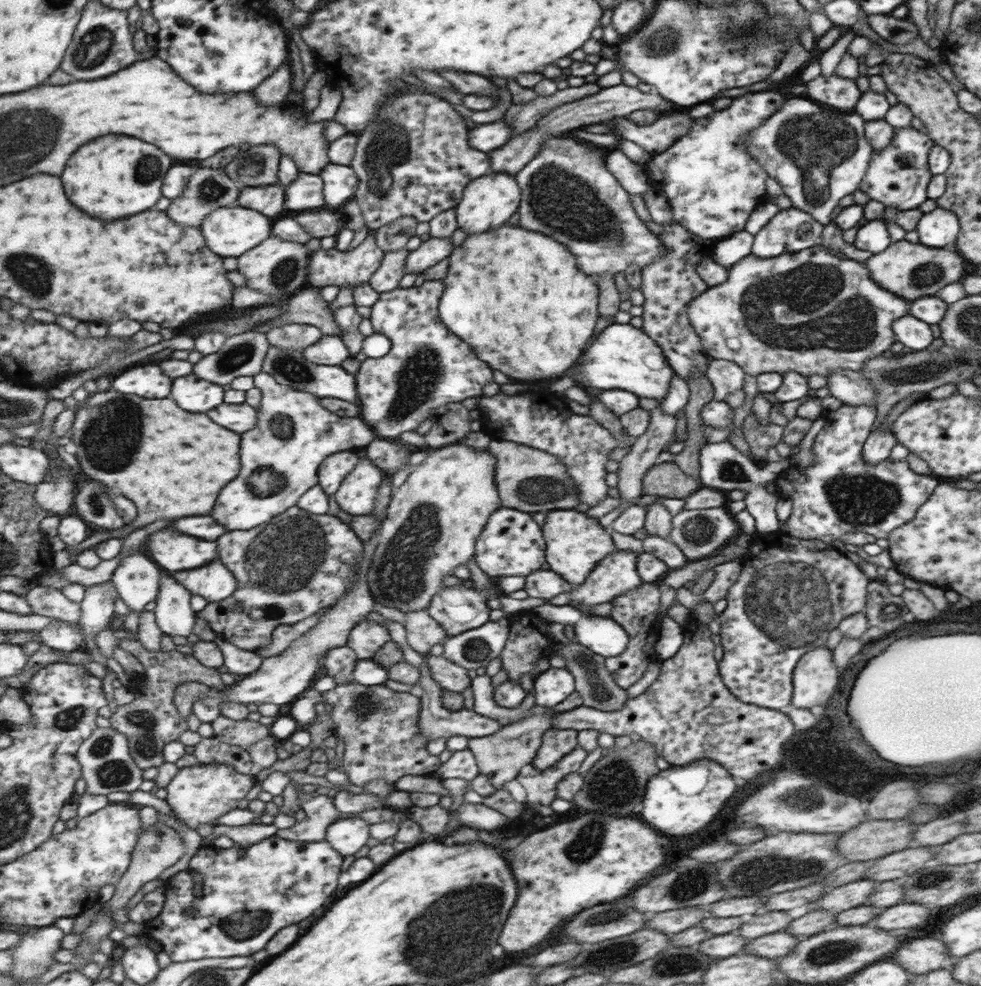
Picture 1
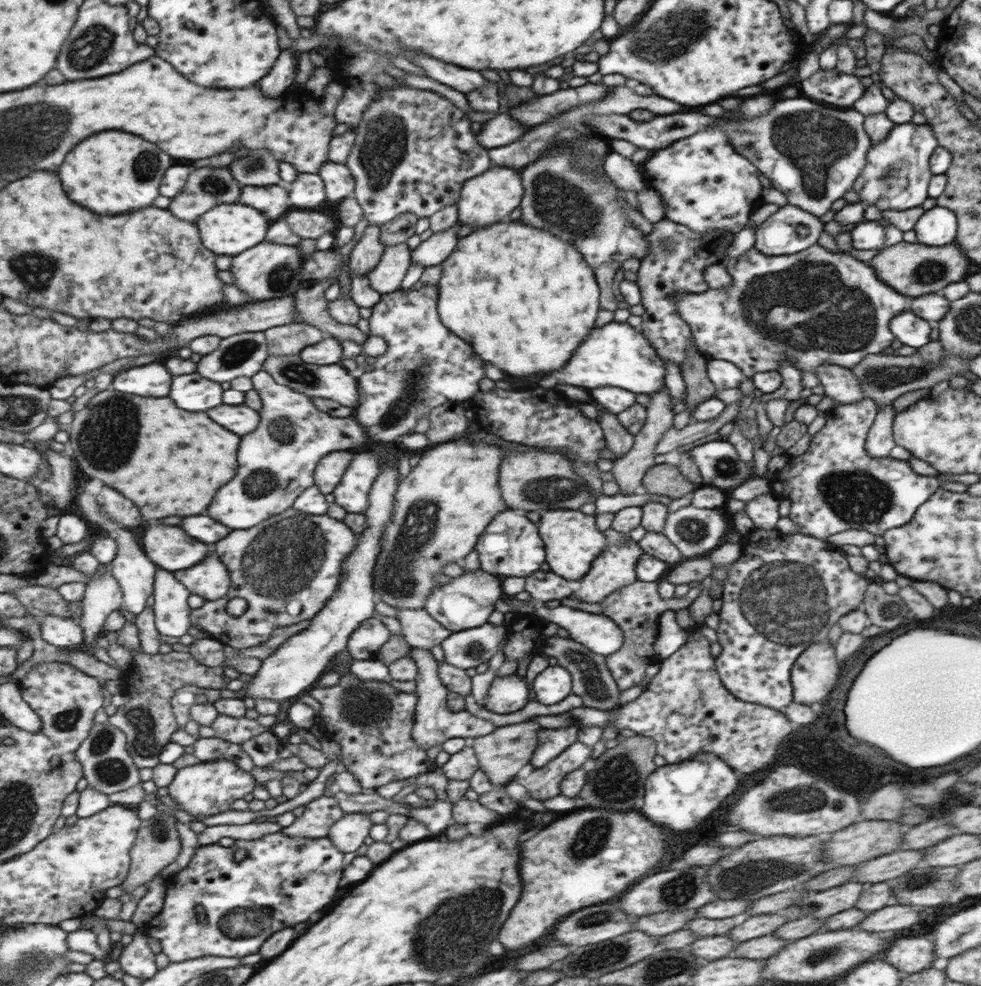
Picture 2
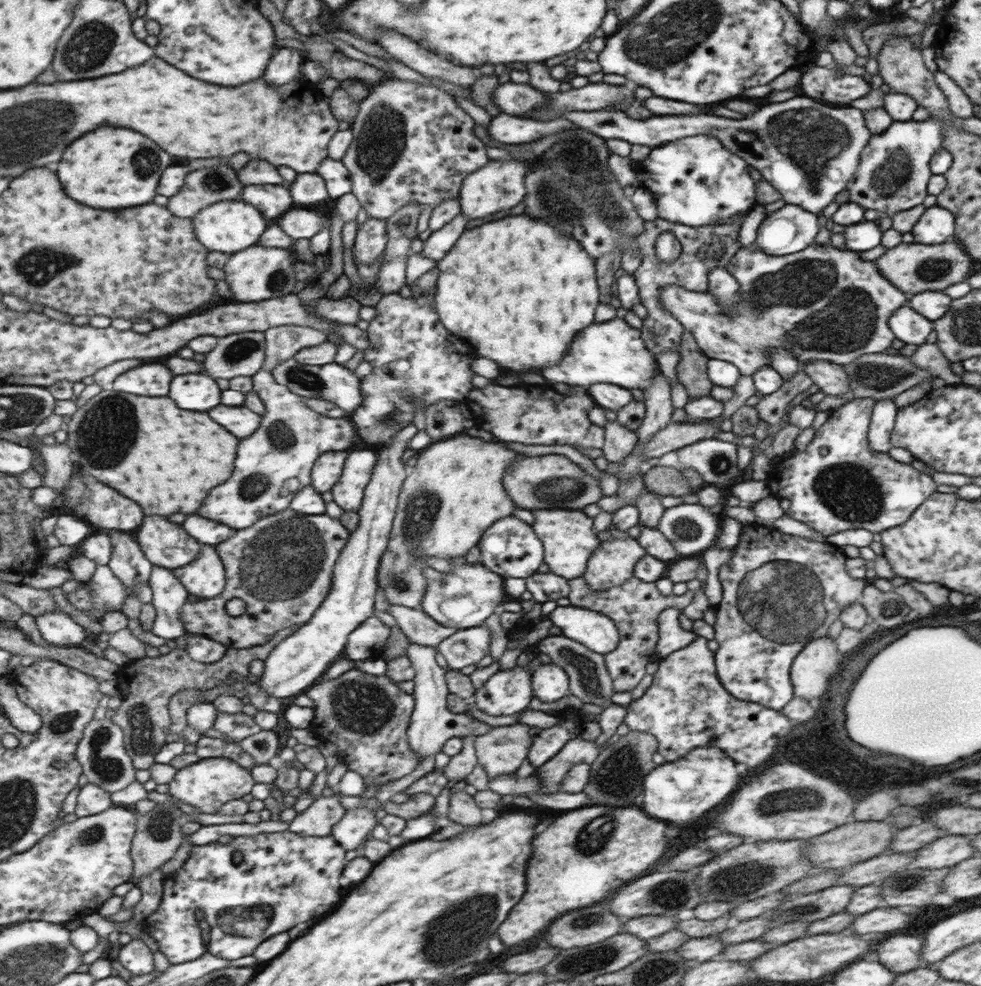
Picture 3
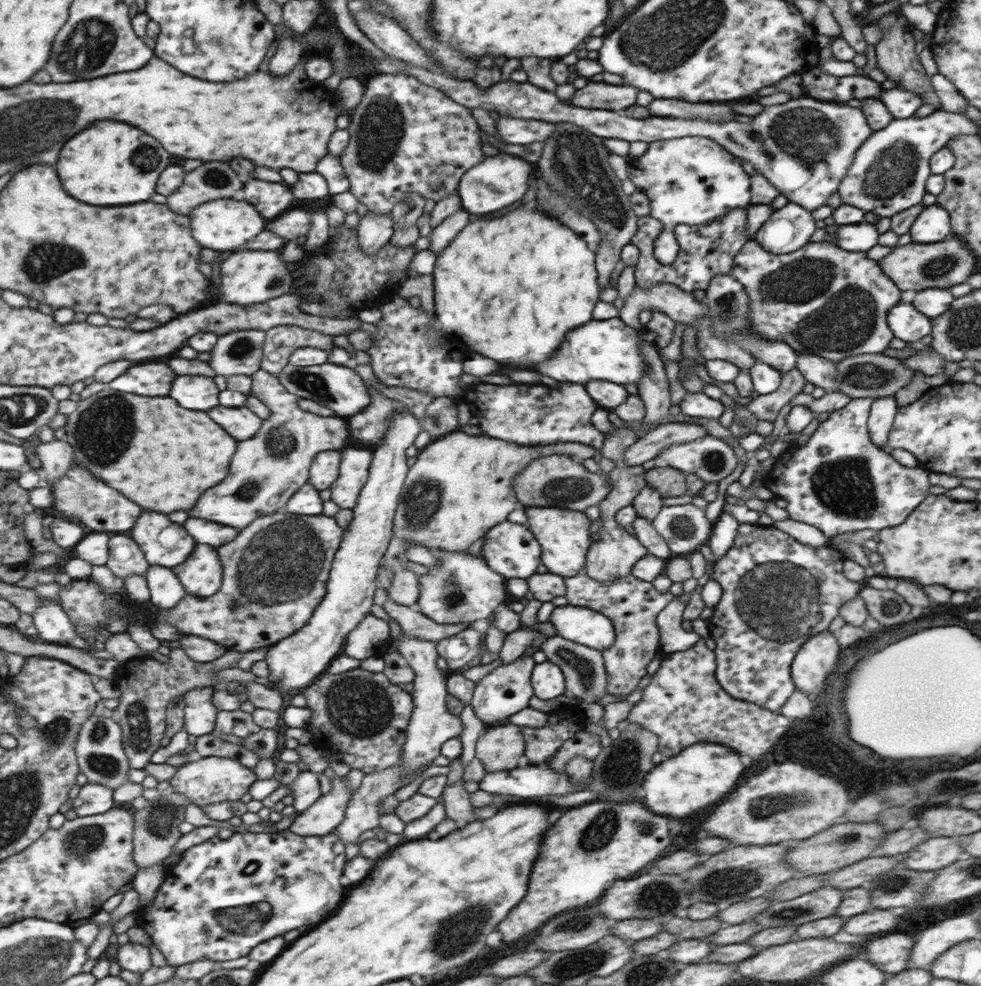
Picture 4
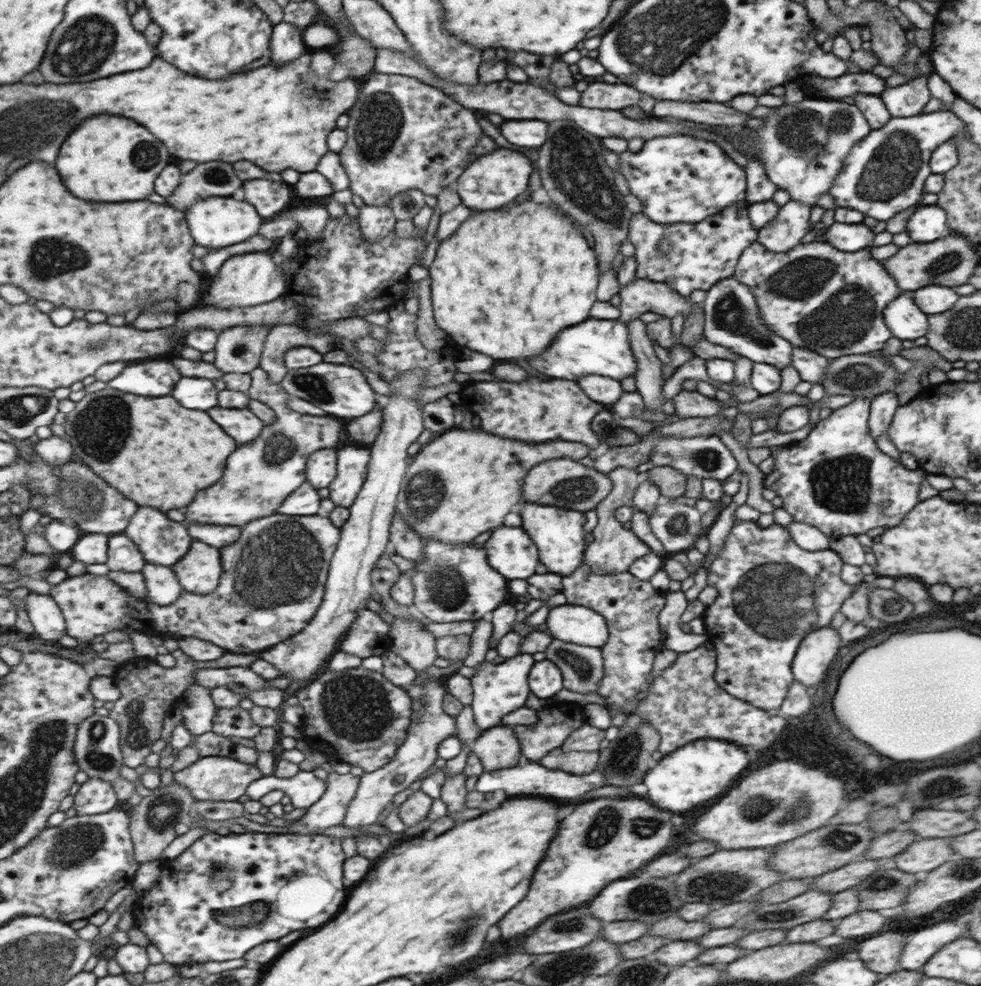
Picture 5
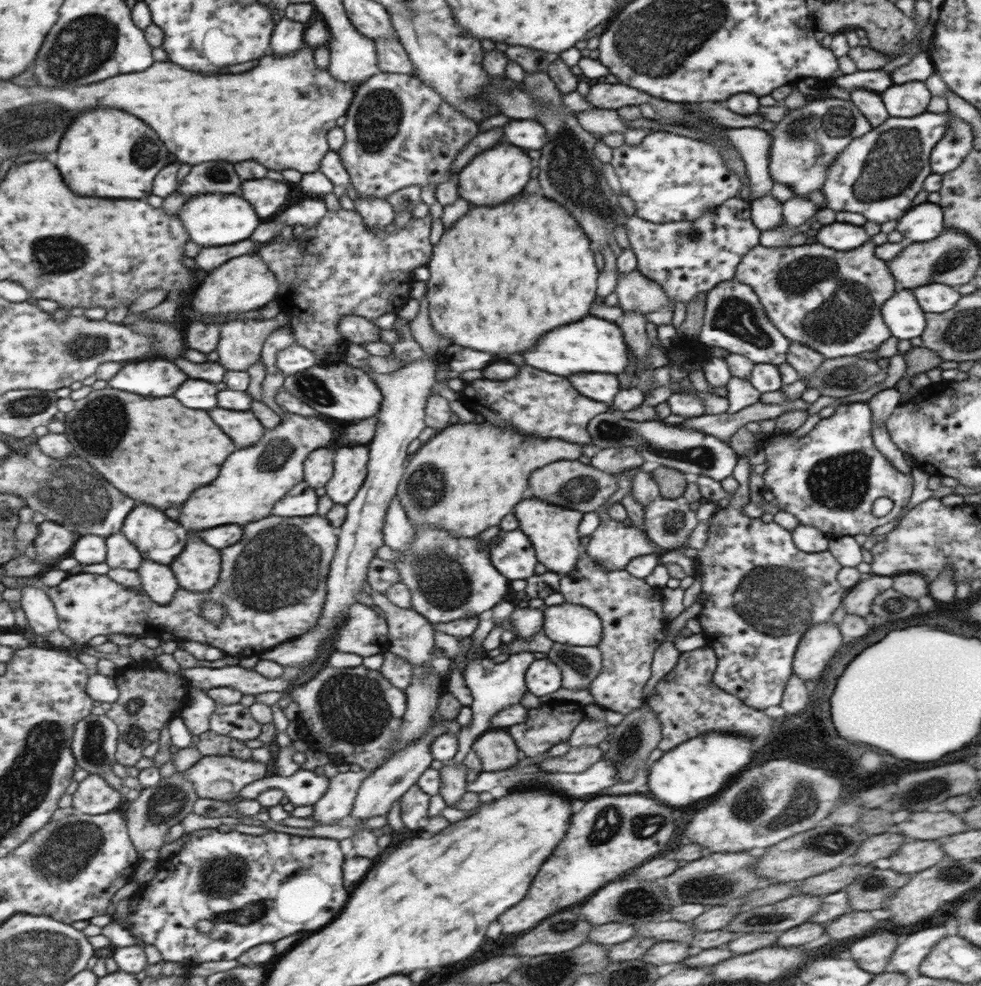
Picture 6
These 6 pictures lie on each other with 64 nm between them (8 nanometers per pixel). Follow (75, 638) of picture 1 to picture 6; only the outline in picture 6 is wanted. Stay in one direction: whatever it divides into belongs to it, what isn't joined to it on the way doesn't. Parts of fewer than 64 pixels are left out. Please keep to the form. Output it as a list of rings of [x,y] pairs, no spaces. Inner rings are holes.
[[[23,585],[20,590],[22,592],[20,604],[33,631],[41,635],[60,630],[55,602],[51,601],[46,593],[47,589]]]

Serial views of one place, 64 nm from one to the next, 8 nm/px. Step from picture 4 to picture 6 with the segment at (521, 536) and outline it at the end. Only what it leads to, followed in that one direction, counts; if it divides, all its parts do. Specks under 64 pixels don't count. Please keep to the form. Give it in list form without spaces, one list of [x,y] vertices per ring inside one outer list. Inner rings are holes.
[[[500,530],[495,536],[497,543],[491,544],[493,566],[507,580],[526,580],[534,575],[535,559],[533,547],[521,530]]]

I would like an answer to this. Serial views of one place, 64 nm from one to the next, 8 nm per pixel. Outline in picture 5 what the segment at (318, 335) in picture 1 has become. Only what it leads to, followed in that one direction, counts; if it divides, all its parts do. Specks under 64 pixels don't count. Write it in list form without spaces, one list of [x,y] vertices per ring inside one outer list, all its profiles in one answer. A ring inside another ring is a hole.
[[[295,324],[275,326],[268,334],[260,366],[277,384],[282,384],[288,373],[284,359],[286,352],[295,347],[313,347],[323,354],[335,349],[328,336],[312,334]]]

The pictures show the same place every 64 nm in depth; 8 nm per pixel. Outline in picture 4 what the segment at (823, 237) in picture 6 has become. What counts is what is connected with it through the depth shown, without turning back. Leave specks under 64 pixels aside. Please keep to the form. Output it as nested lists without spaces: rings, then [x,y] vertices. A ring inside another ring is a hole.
[[[871,224],[837,225],[833,236],[838,247],[847,252],[865,252],[877,244],[877,232]]]

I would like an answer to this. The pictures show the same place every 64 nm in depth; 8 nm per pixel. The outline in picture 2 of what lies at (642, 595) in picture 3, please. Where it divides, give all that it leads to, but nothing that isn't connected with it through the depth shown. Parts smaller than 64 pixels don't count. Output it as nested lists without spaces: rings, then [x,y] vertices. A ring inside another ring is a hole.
[[[638,578],[630,586],[615,591],[613,595],[607,596],[605,600],[597,602],[601,607],[601,614],[610,619],[621,629],[623,642],[621,646],[611,655],[604,657],[605,667],[610,672],[611,678],[615,682],[619,691],[627,690],[631,686],[641,682],[641,678],[646,677],[646,670],[650,664],[659,663],[653,650],[655,634],[657,634],[657,614],[661,614],[667,609],[687,608],[692,601],[699,596],[702,586],[697,586],[688,590],[684,598],[669,598],[662,600],[657,596],[655,583],[640,581]]]

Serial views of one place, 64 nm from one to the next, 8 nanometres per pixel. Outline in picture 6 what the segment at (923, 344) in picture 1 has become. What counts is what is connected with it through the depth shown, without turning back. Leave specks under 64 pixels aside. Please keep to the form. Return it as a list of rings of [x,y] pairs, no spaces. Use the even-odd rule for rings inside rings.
[[[897,288],[880,306],[880,315],[892,337],[898,340],[917,338],[925,327],[924,312],[909,289]]]

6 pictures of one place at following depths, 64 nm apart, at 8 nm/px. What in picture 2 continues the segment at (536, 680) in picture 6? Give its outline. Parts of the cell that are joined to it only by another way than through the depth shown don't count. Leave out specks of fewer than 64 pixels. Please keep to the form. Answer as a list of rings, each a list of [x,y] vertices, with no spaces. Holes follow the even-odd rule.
[[[558,665],[547,666],[545,670],[541,670],[541,672],[533,678],[530,689],[534,692],[535,701],[548,705],[563,700],[565,696],[573,691],[572,684],[573,678],[571,678],[570,674],[567,673],[565,669]]]

